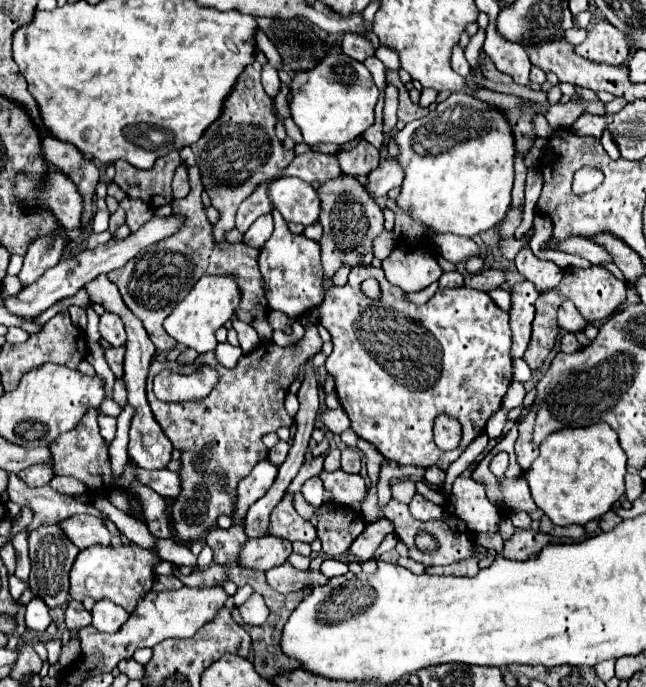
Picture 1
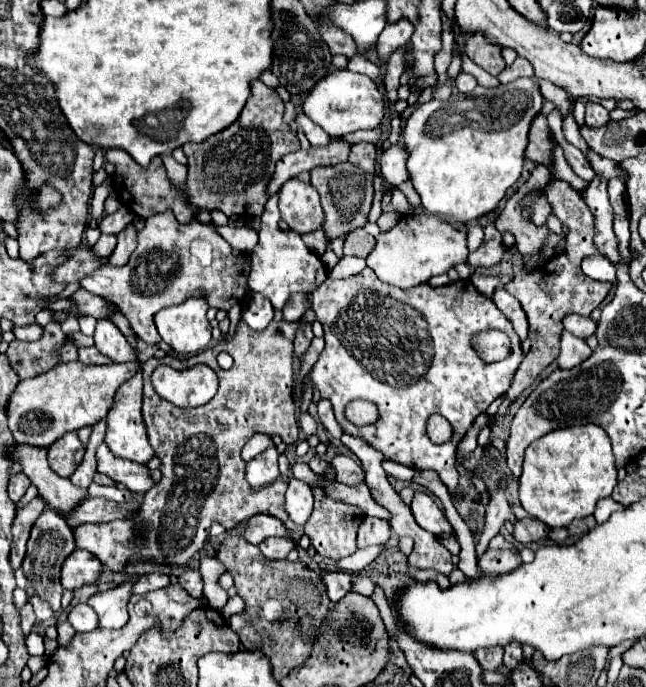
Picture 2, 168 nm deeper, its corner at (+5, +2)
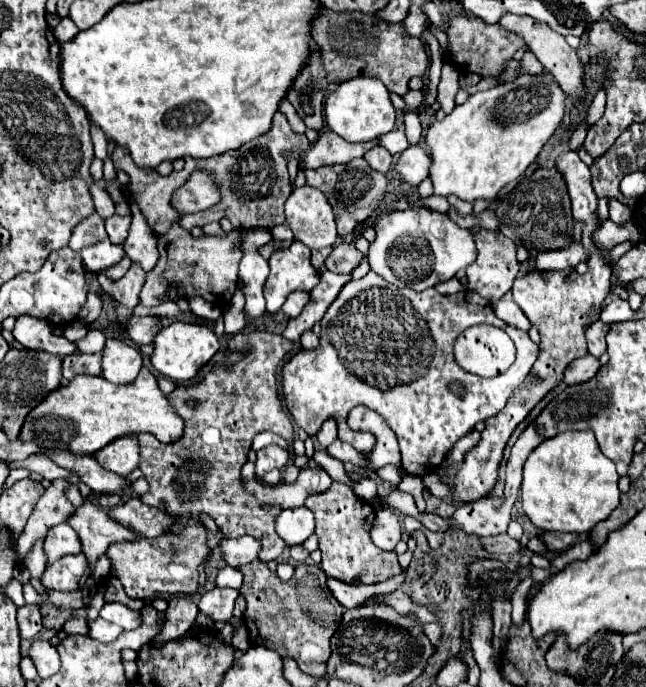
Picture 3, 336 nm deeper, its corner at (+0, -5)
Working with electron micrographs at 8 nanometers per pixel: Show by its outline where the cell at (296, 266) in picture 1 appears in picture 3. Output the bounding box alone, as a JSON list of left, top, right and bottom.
[264,240,320,312]

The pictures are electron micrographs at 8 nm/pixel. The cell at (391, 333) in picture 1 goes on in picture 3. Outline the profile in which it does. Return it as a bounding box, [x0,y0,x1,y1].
[282,272,538,476]

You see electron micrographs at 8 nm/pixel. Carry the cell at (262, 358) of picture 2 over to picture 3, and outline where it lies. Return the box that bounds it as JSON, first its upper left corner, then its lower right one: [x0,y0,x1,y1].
[106,328,294,600]

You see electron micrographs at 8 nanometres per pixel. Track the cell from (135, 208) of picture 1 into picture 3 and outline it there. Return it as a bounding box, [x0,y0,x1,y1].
[97,262,144,326]

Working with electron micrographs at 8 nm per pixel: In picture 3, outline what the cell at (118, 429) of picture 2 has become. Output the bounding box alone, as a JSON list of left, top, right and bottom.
[96,434,140,474]

